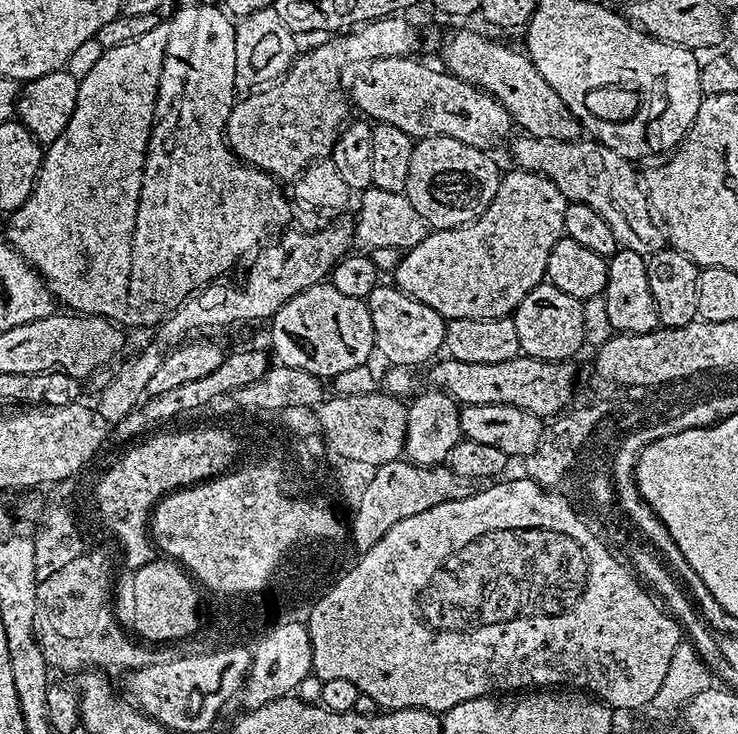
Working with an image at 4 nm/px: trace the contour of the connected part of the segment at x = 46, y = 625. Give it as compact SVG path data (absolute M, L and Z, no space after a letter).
M84 551L62 570L50 574L50 578L39 581L36 586L36 613L34 614L36 641L42 646L49 669L60 672L76 672L79 668L135 668L148 667L154 656L147 643L137 642L120 629L116 612L112 609L112 564L104 552Z

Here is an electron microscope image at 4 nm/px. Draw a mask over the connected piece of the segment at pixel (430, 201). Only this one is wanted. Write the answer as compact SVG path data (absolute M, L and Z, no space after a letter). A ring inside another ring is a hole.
M428 134L413 143L410 174L406 178L403 193L410 198L414 210L418 210L418 214L427 222L429 229L460 228L477 220L490 206L490 202L494 202L494 194L498 194L502 168L488 156L491 155L483 148L475 148L458 138L443 134Z

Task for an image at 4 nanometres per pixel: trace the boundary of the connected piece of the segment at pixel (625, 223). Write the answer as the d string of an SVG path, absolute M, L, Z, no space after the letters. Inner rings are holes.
M527 134L517 137L512 144L515 167L545 176L558 186L558 190L562 190L565 200L598 210L598 214L610 222L610 230L614 230L614 238L620 248L629 248L650 257L666 247L666 233L659 223L654 222L641 177L636 177L632 169L635 168L633 161L622 158L622 154L614 154L614 150L591 138L550 140Z

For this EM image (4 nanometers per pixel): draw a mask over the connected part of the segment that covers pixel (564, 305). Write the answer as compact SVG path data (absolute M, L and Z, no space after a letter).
M545 282L530 290L514 313L521 353L539 360L571 361L571 356L586 344L582 330L583 309L581 300L566 294L566 290L558 290L553 284Z

